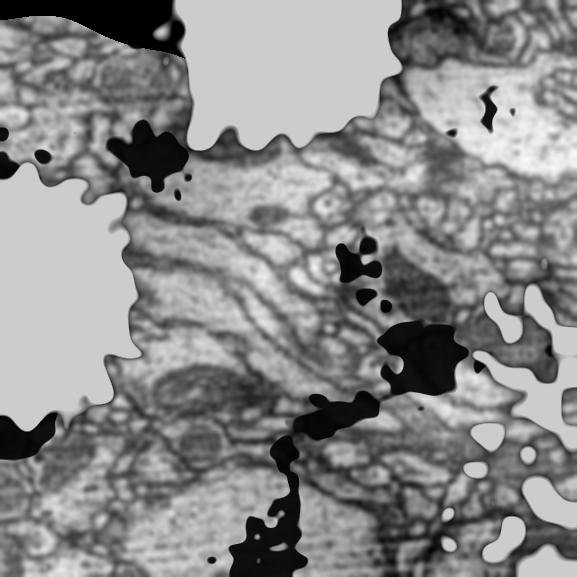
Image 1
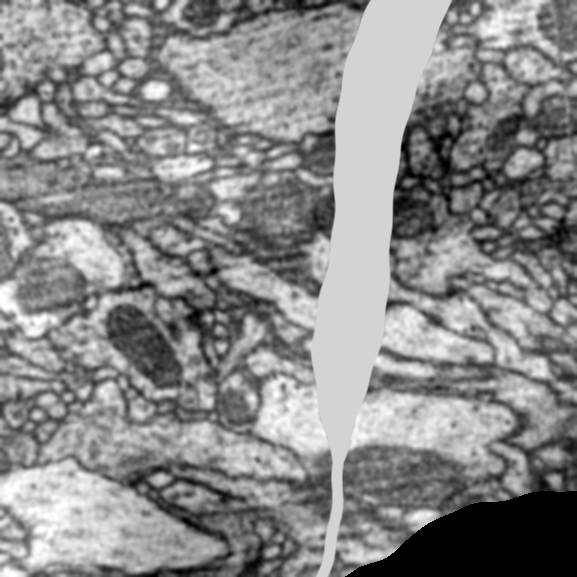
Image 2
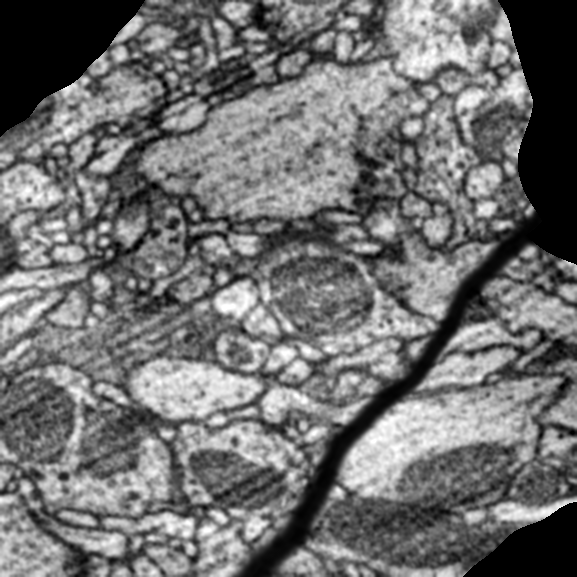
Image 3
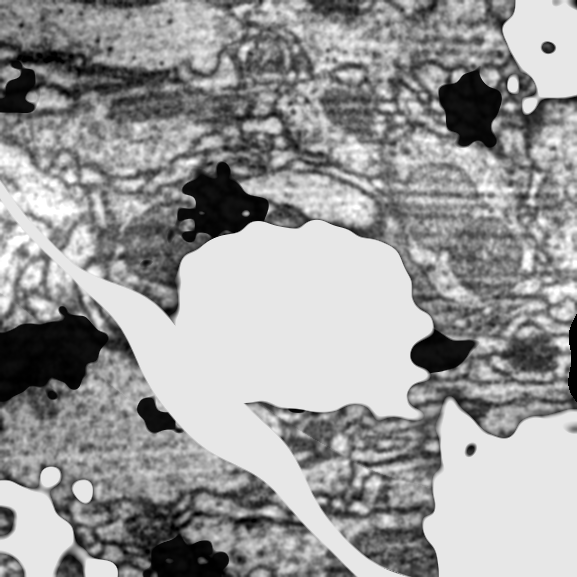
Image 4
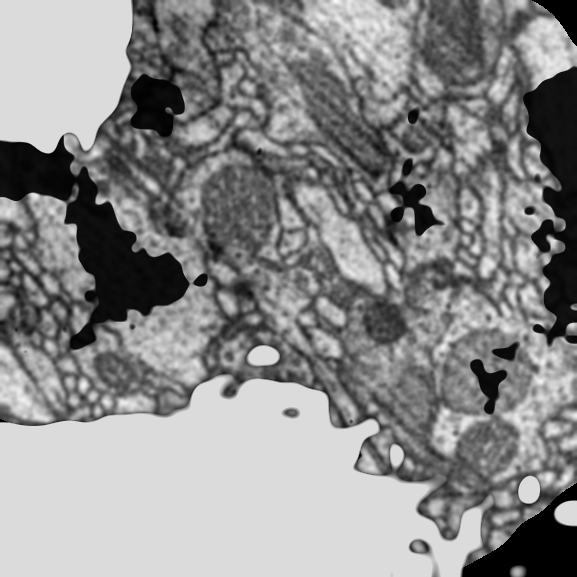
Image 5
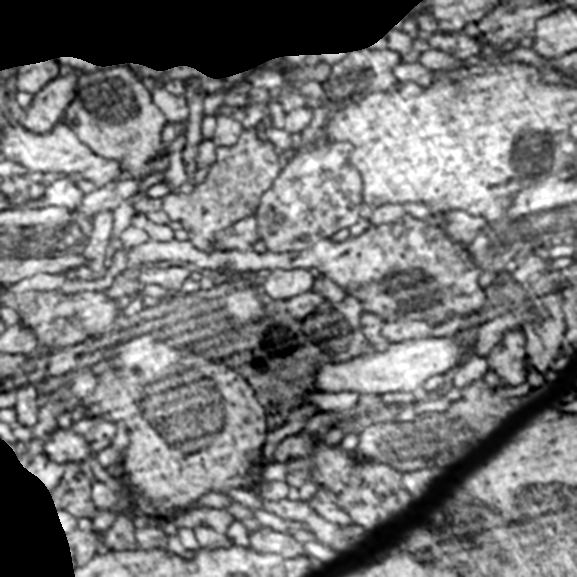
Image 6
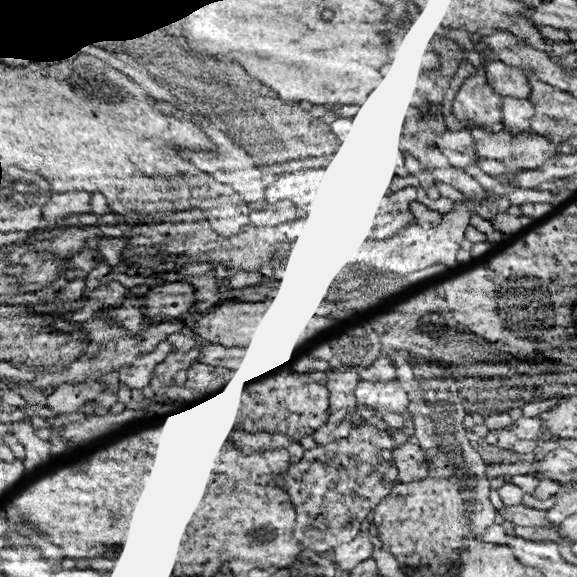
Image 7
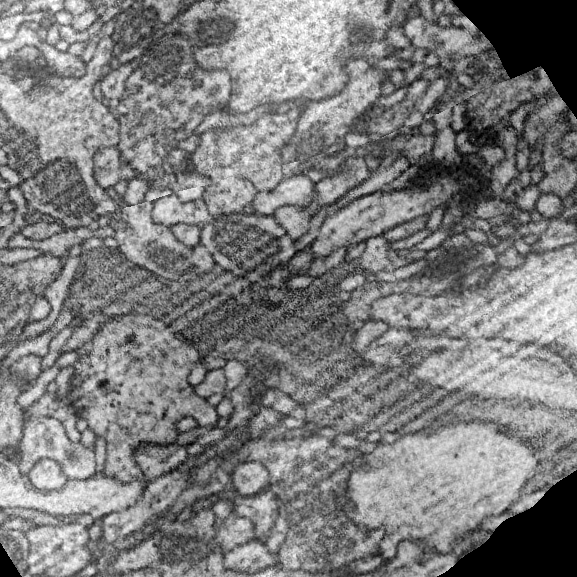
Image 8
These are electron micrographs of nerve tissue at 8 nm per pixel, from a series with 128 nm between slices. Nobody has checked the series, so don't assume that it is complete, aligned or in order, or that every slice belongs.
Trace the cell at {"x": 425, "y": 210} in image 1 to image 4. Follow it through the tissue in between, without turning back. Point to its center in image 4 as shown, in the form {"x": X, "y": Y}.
{"x": 353, "y": 76}

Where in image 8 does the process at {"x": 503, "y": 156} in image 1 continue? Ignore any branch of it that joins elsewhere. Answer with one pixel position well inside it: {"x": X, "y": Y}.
{"x": 432, "y": 489}

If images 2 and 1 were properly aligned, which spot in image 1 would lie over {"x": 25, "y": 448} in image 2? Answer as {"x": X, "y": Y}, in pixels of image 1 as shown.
{"x": 537, "y": 186}

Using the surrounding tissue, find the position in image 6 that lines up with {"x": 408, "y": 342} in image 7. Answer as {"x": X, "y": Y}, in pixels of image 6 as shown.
{"x": 278, "y": 344}

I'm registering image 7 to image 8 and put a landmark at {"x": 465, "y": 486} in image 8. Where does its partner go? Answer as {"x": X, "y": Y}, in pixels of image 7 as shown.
{"x": 241, "y": 24}

